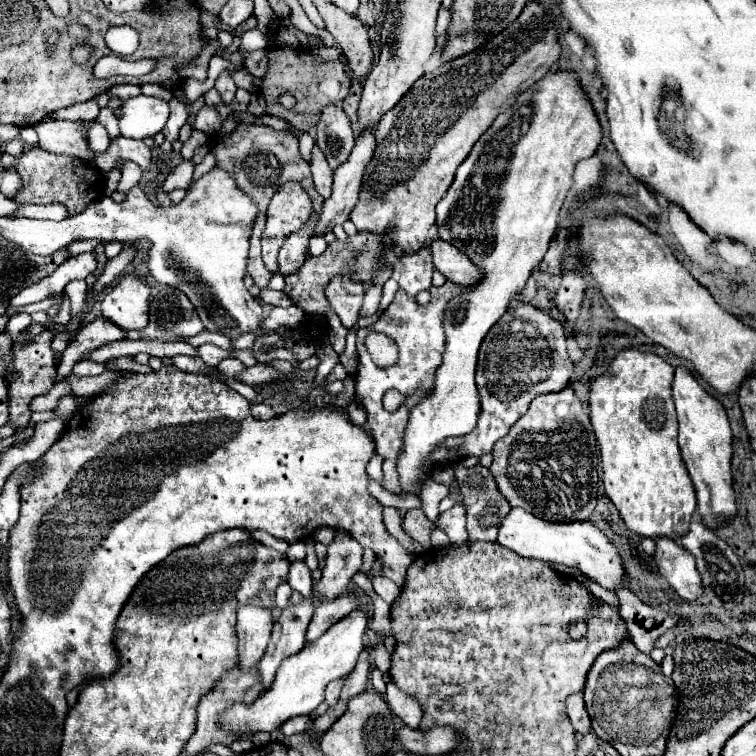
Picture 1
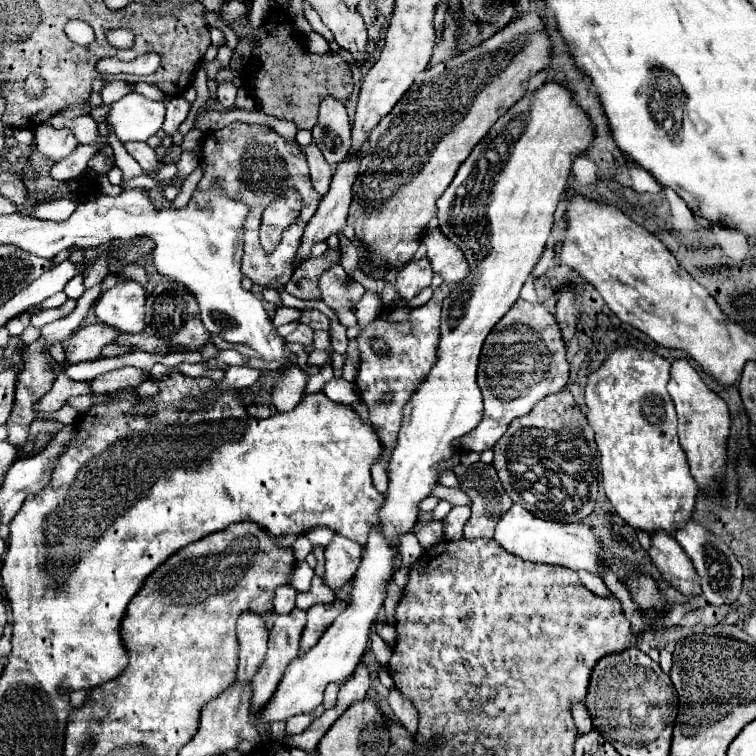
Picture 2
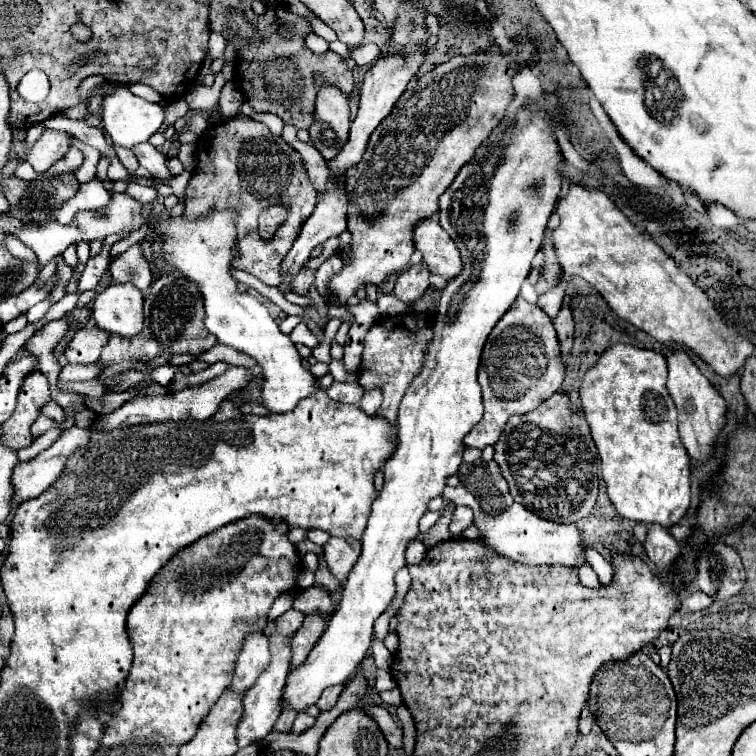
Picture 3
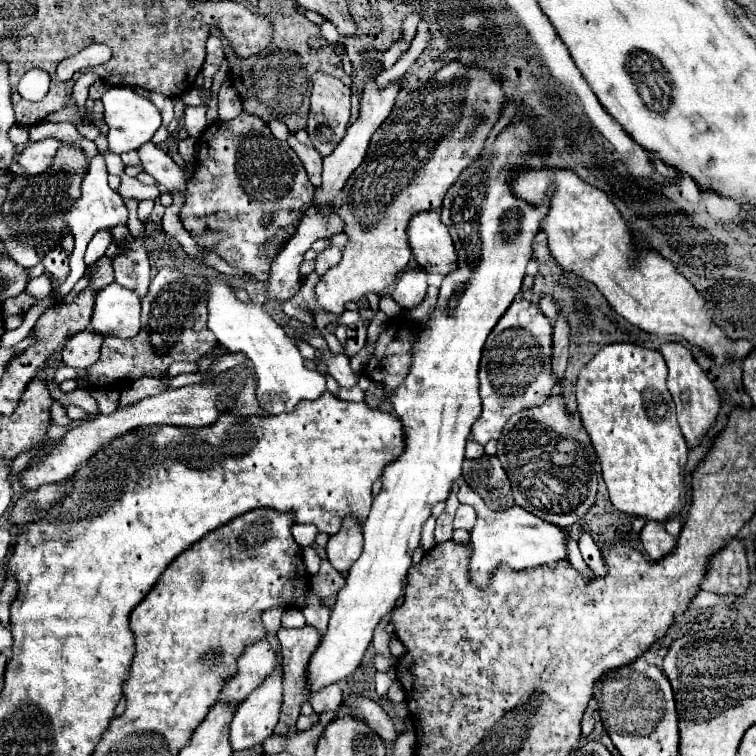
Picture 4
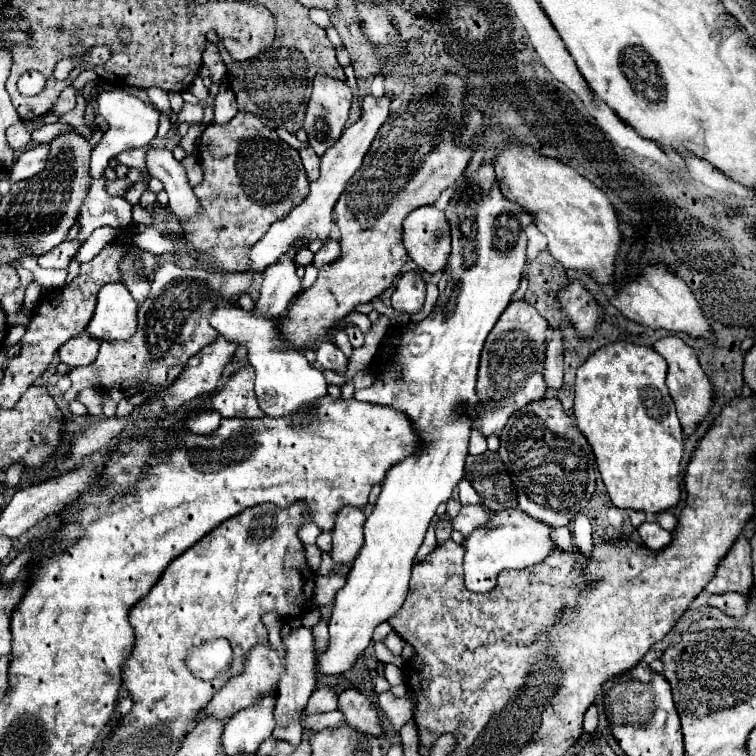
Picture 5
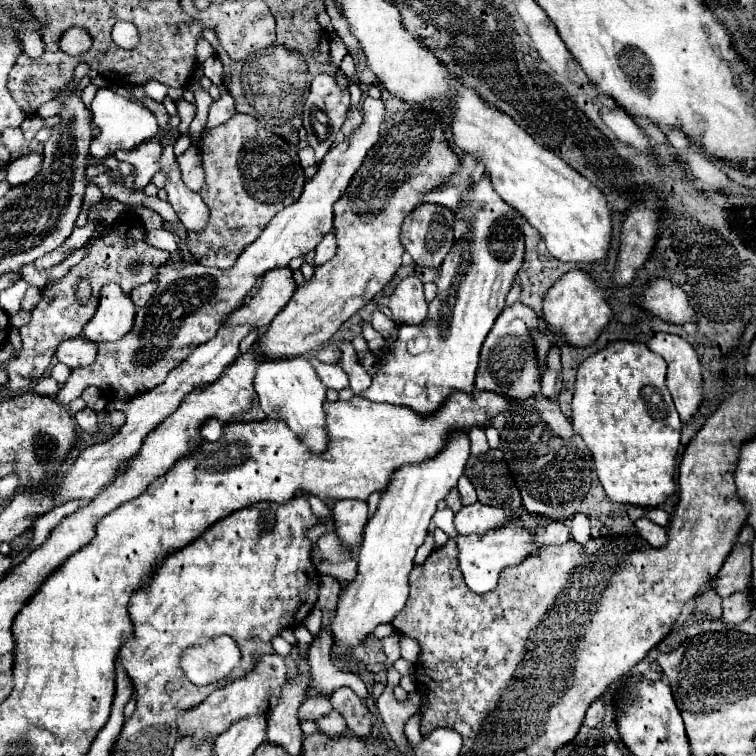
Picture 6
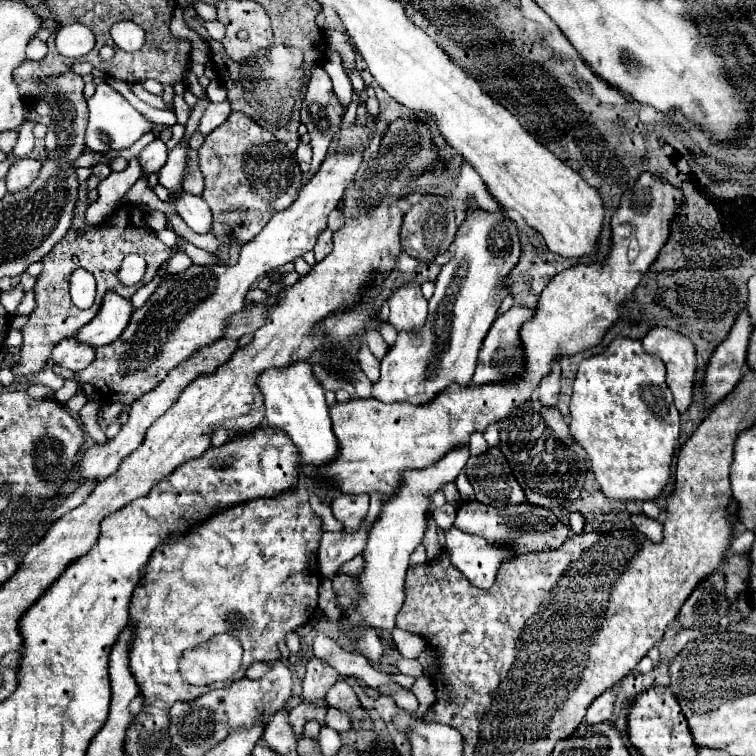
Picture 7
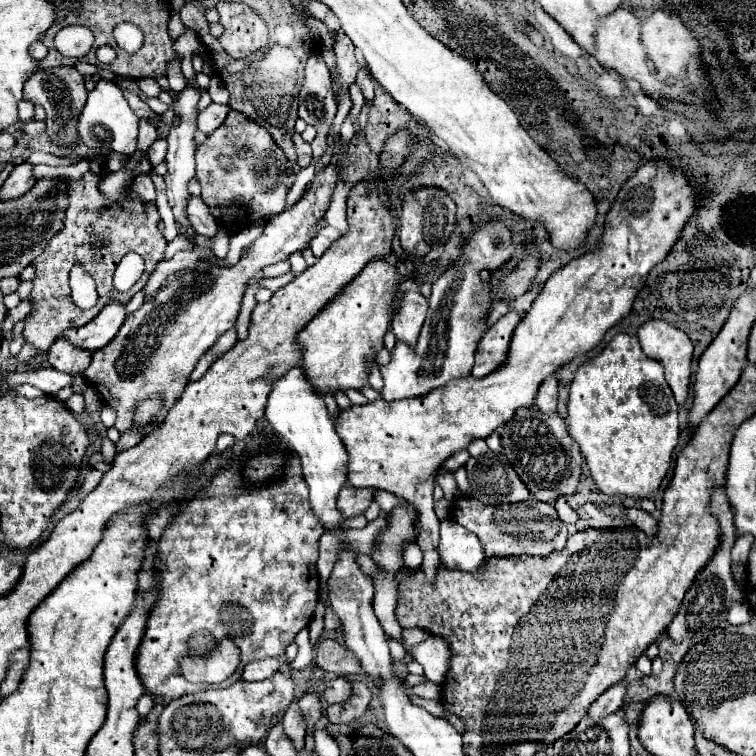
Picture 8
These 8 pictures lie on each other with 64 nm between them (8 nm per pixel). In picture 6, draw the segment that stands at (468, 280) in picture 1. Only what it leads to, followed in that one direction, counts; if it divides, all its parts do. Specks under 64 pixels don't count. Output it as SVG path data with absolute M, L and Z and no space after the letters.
M422 204L402 224L402 246L418 266L440 268L452 248L452 212L442 206Z

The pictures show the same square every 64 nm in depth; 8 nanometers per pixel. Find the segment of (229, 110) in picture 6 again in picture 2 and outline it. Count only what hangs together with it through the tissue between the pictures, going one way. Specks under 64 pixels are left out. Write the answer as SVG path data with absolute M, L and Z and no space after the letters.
M222 82L222 84L218 84L218 102L220 102L226 110L230 110L230 108L234 106L234 102L236 102L236 92L238 92L238 88L236 88L232 82Z

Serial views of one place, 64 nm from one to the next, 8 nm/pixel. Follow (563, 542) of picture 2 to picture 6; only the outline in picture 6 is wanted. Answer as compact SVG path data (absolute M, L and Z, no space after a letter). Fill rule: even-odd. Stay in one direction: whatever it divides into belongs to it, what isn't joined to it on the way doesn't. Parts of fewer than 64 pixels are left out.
M466 476L459 478L457 489L464 506L466 506L466 504L472 504L472 502L476 502L478 500L476 490L474 490L473 484L470 484L470 480L468 480ZM514 514L508 522L494 528L492 532L472 534L472 536L458 536L456 538L456 544L458 544L458 550L460 550L458 564L460 564L466 586L474 592L490 592L492 588L496 588L498 574L504 568L522 564L522 560L526 560L528 556L534 556L538 552L538 548L532 546L534 534L536 532L524 528L520 518Z

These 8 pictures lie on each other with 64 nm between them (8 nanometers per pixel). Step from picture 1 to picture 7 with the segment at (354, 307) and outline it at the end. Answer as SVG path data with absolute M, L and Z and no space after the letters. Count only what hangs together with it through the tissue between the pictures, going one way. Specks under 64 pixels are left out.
M324 230L314 246L314 254L316 254L316 262L322 260L324 256L328 256L332 252L332 230Z

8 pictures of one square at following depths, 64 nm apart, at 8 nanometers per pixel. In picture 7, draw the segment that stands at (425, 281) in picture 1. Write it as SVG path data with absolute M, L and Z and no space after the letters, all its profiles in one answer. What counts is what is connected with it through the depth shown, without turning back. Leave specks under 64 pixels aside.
M404 284L390 298L390 318L388 322L400 330L420 330L426 322L428 300L422 296L420 284Z

